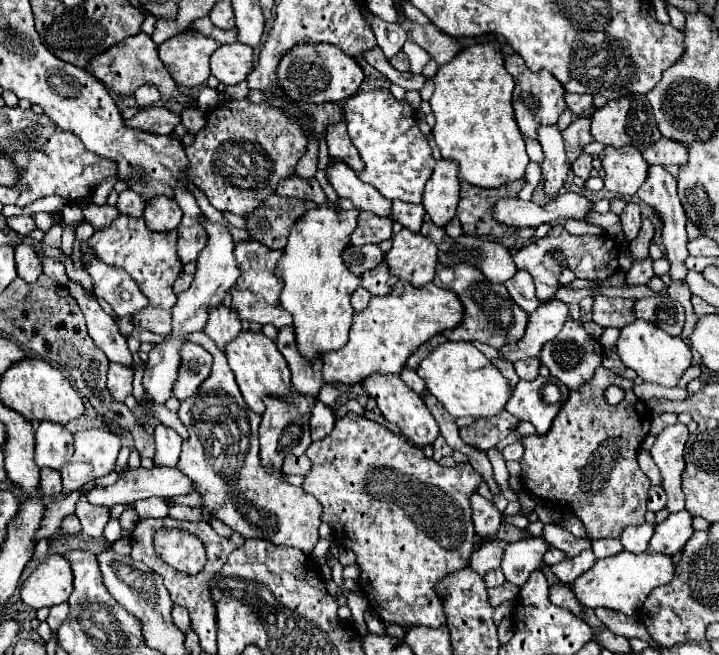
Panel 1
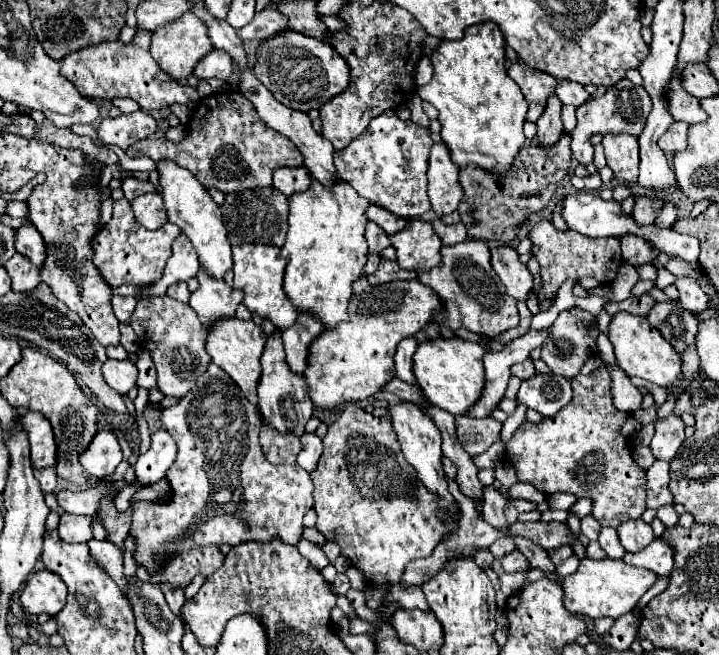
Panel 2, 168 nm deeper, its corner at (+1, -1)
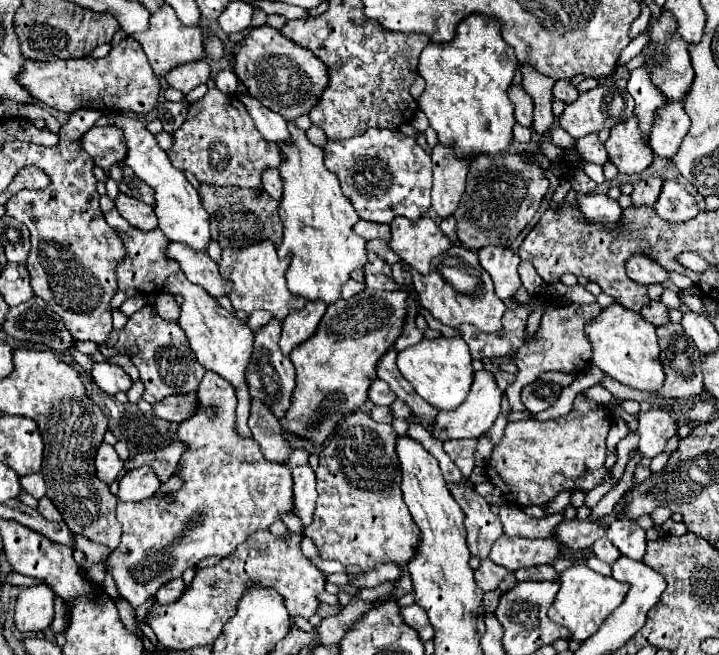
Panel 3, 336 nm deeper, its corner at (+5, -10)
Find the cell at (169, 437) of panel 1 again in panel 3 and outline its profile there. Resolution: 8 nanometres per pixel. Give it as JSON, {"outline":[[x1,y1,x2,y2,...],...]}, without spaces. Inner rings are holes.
{"outline":[[142,466,130,470,124,478,120,478,118,500,120,502,140,502,150,498,160,488,160,480,152,472,150,466]]}

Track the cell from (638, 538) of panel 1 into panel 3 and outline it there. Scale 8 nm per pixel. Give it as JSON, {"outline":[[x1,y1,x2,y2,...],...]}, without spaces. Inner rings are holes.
{"outline":[[614,520,606,530,606,538,622,552,622,556,642,560,646,550,646,532,636,520]]}

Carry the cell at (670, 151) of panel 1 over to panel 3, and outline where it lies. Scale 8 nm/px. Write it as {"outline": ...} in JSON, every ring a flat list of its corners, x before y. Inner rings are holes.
{"outline":[[668,100,664,108,658,110,658,120,654,120,654,130,650,132,650,146,654,154,660,158,672,158,688,128,690,120,682,104]]}

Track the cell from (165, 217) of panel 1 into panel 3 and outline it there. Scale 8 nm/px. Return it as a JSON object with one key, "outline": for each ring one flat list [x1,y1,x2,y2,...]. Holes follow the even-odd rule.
{"outline":[[118,194,118,198,114,200,116,204,116,210,136,228,140,230,154,230,156,228,156,214,154,214,154,208,136,200,136,198,130,198,126,194]]}

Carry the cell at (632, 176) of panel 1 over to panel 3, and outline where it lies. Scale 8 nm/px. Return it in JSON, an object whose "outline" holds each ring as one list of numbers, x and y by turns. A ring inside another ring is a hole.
{"outline":[[636,114,630,116,626,122,616,124,610,130,606,150,610,160,616,164,616,168,628,176,636,176,644,172,654,160,654,152,648,140,644,140,644,136,638,132]]}

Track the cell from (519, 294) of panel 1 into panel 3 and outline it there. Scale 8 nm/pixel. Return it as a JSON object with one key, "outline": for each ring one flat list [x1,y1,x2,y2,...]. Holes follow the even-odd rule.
{"outline":[[498,246,480,248,476,254,480,266,490,274,496,294,502,300,512,298,512,294,522,286,518,276,520,256,514,254,510,248,498,248]]}

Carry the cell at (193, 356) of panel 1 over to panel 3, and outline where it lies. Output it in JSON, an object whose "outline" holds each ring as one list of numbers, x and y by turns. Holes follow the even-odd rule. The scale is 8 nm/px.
{"outline":[[144,306,142,310,132,314,122,330,112,330,106,344,100,344,98,350,106,358,112,358,122,352,130,354,134,366,140,372,140,380,144,384,142,398,150,404,156,404,172,394,188,394,196,390,206,372,204,366,198,364,192,348,188,346,182,328,176,322,160,318,152,306]]}

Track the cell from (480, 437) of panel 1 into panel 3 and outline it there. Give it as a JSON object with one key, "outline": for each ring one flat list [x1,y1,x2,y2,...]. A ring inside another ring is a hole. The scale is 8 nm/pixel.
{"outline":[[452,440,444,442,444,452,452,458,452,462,460,468,462,476,468,480,474,468,474,450,478,440]]}

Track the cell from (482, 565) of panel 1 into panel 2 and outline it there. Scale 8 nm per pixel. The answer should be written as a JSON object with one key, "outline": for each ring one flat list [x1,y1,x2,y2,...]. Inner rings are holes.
{"outline":[[498,539,498,541,494,541,488,549,490,549,492,555,498,557,498,555,506,555,506,553,510,553,514,547,516,547,516,545,514,545,512,539]]}

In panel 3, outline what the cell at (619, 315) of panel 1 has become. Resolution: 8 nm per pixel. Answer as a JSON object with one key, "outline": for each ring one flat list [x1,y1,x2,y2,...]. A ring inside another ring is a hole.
{"outline":[[650,302,642,308,642,316,654,324,654,326,662,326,662,324,668,324,670,322,670,316,668,316,668,308,662,304,662,302]]}

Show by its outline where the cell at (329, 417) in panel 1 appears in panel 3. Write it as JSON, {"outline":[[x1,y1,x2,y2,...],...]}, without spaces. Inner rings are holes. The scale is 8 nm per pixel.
{"outline":[[306,466,292,468,292,480,294,480,294,514,300,518,304,526,312,522,314,504,316,504,316,476,314,470]]}

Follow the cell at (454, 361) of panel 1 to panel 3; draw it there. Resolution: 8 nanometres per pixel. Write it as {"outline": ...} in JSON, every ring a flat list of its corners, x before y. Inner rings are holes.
{"outline":[[422,338,422,342,412,348,404,348,398,354,396,366,400,374,412,384,412,388,434,408,438,410,454,410,466,400,466,394,472,386,472,358,468,352,468,344,462,338]]}

